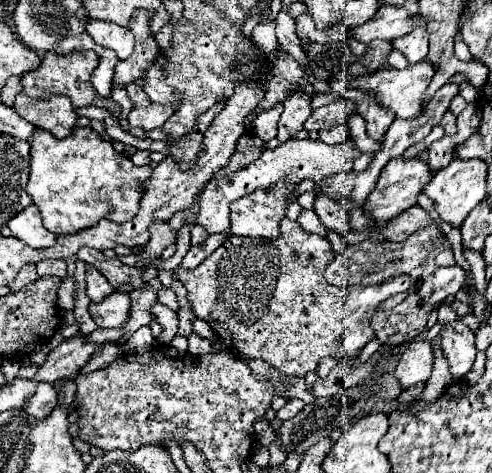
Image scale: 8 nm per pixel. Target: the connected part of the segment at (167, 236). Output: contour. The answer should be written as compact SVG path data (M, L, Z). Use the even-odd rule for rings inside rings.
M154 224L154 228L150 228L150 240L148 244L144 246L144 252L140 254L140 262L136 268L144 268L148 266L152 260L160 258L160 254L170 246L174 244L176 240L176 234L170 230L168 224Z

